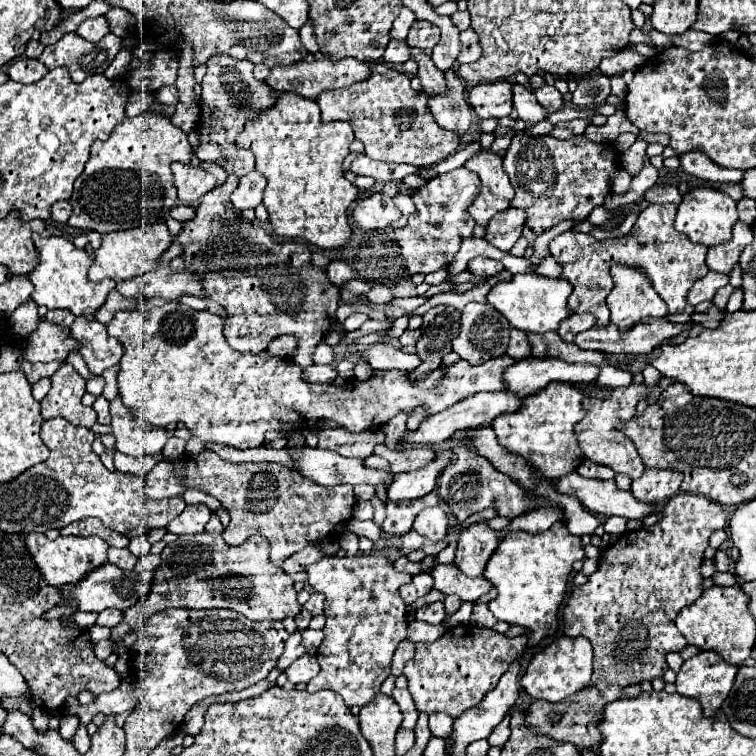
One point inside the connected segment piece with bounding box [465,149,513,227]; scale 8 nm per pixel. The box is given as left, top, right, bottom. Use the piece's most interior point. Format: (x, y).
(496, 191)

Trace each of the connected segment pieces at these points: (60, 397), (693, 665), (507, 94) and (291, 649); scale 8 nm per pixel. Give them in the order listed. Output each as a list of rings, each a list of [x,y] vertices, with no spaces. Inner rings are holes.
[[[63,363],[61,369],[51,377],[51,383],[51,391],[41,401],[43,419],[59,415],[73,425],[91,429],[97,423],[97,413],[93,411],[93,407],[81,405],[81,397],[85,393],[85,379],[69,363]]]
[[[699,651],[687,659],[677,673],[677,693],[701,703],[703,715],[713,717],[733,687],[737,667],[729,665],[719,653]]]
[[[495,81],[487,85],[475,85],[469,91],[467,103],[481,119],[507,117],[513,109],[513,85],[509,81]]]
[[[299,633],[289,635],[287,645],[285,645],[285,651],[283,651],[283,655],[279,657],[279,661],[277,661],[277,669],[279,669],[279,671],[285,671],[295,659],[299,659],[299,657],[305,655],[305,653],[307,653],[307,651],[305,651],[305,647],[301,645],[301,635],[299,635]]]

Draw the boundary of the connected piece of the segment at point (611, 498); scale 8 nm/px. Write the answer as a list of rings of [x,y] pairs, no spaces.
[[[571,471],[557,481],[557,491],[577,497],[581,505],[599,517],[619,515],[625,519],[643,519],[655,507],[643,505],[631,497],[629,491],[617,489],[615,481],[595,481],[583,479],[577,471]]]

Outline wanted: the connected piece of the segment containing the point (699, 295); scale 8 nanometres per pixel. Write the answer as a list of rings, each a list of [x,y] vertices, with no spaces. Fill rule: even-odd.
[[[709,271],[703,279],[699,279],[699,281],[691,287],[691,293],[689,293],[689,299],[687,299],[687,301],[689,301],[691,305],[697,305],[697,303],[701,303],[701,301],[709,301],[709,299],[713,299],[713,295],[717,293],[717,289],[723,287],[723,285],[727,285],[727,283],[729,283],[729,277],[727,277],[727,275]]]

